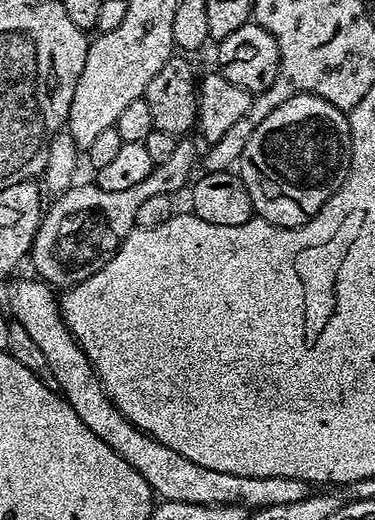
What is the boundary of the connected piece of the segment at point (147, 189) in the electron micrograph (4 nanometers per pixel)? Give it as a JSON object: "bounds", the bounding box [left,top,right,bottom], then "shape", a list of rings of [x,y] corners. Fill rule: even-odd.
{"bounds":[28,138,200,289],"shape":[[[181,138],[169,160],[155,164],[150,174],[128,189],[104,190],[94,183],[77,184],[57,196],[41,216],[28,254],[35,269],[33,272],[53,288],[71,289],[104,268],[126,236],[135,230],[138,208],[147,198],[175,196],[178,191],[187,188],[200,157],[200,151],[196,149],[197,140],[193,139]]]}

